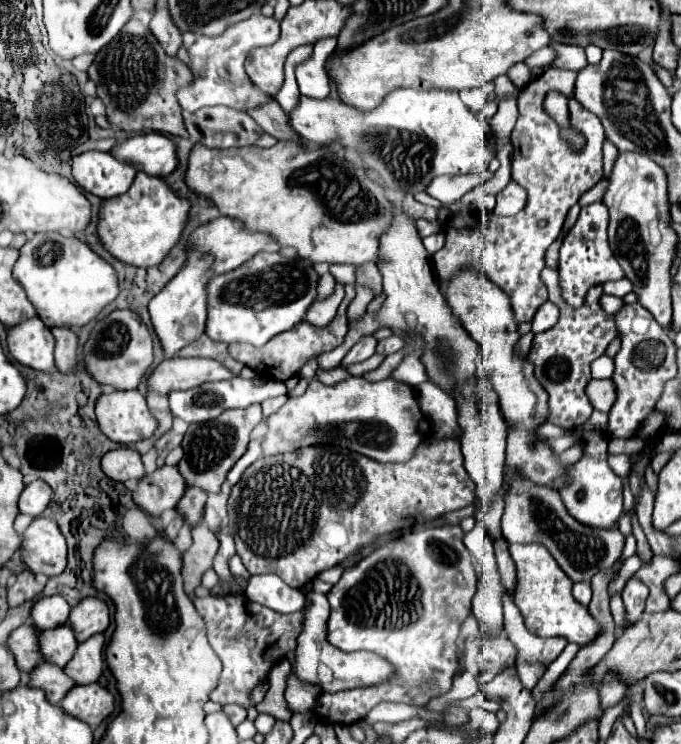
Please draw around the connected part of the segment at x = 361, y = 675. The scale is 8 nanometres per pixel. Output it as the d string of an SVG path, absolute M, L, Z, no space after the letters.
M309 592L305 608L307 614L303 622L303 632L297 640L295 666L291 668L291 674L295 674L295 678L319 686L323 692L339 692L339 690L379 684L393 674L393 666L373 652L343 652L327 642L325 624L329 618L329 602L321 592Z

